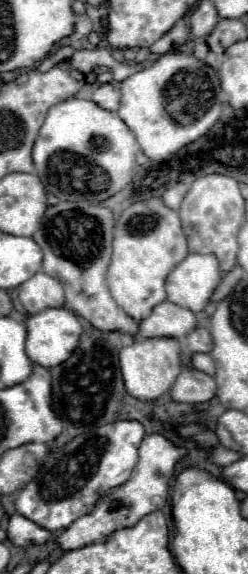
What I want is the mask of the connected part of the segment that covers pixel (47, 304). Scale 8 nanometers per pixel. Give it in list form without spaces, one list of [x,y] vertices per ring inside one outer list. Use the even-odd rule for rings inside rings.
[[[38,272],[28,282],[24,282],[18,288],[18,298],[28,314],[36,314],[44,308],[62,308],[64,306],[62,284],[44,272]]]

